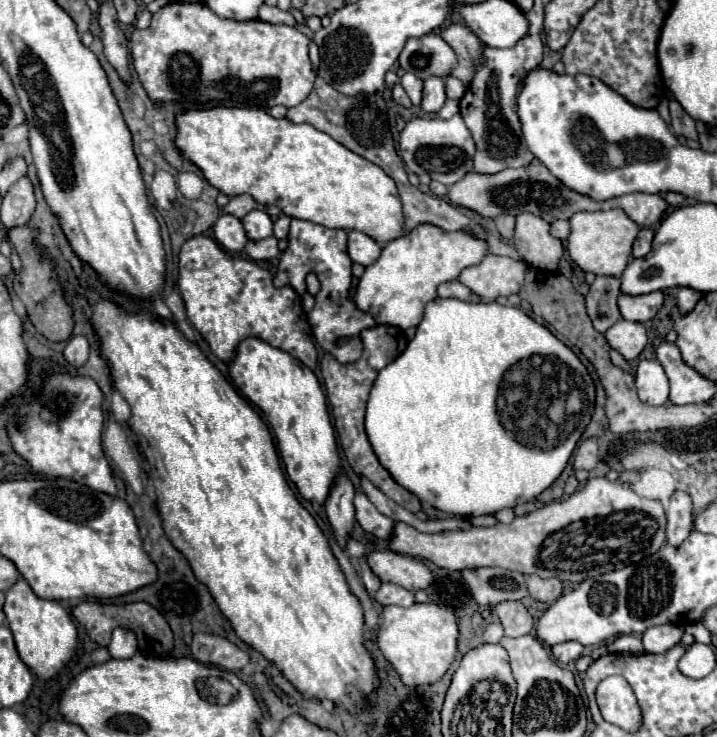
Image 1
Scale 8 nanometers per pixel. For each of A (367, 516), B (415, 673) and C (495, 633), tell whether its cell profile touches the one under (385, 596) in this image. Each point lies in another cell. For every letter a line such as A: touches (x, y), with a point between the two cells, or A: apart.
A: apart
B: touches (397, 605)
C: apart

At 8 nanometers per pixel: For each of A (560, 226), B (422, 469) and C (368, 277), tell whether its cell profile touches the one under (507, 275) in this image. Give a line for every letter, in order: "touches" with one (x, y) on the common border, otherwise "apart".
A: apart
B: touches (484, 300)
C: touches (471, 265)

